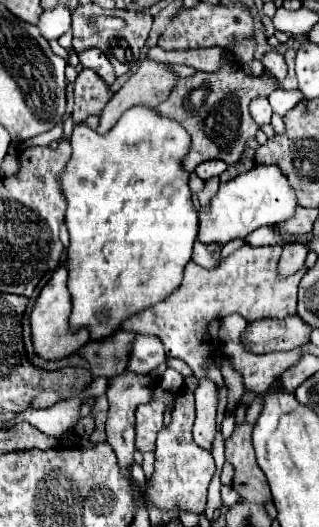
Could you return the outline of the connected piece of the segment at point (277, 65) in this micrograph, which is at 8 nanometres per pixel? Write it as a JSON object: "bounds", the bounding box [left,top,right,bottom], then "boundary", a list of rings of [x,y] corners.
{"bounds":[262,50,286,78],"boundary":[[[276,50],[268,52],[264,58],[262,58],[262,64],[266,70],[274,72],[276,78],[284,78],[286,76],[286,62],[284,62],[284,56]]]}

